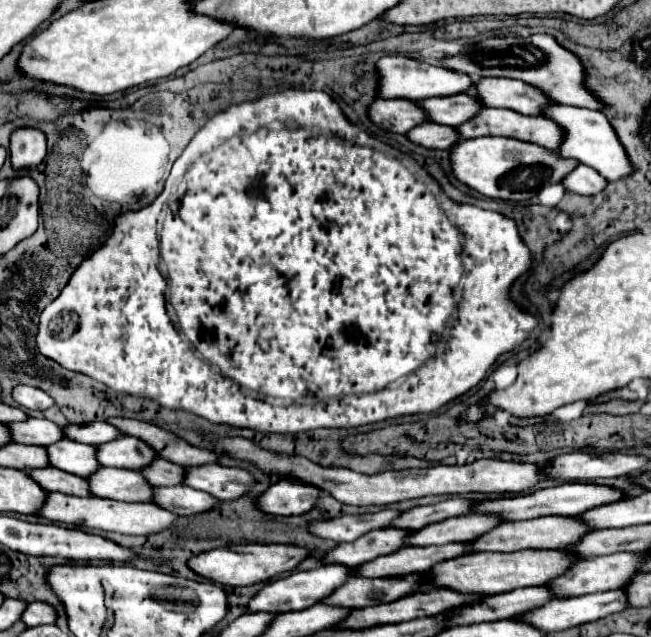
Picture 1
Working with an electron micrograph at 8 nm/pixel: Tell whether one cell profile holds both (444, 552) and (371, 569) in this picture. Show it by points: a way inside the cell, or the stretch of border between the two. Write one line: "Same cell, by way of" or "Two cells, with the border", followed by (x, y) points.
Same cell, by way of (408, 558)

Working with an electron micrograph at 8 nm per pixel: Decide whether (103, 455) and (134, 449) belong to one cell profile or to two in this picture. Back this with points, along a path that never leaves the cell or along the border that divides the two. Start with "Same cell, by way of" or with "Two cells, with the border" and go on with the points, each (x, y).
Same cell, by way of (118, 447)

